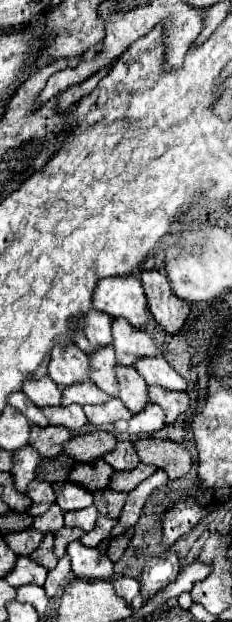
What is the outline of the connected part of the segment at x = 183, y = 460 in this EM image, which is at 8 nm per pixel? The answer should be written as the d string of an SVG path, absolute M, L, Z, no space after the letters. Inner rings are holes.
M138 439L136 451L142 463L156 465L158 469L166 471L166 475L174 481L184 477L190 471L192 459L190 453L176 441L164 441L164 439Z

